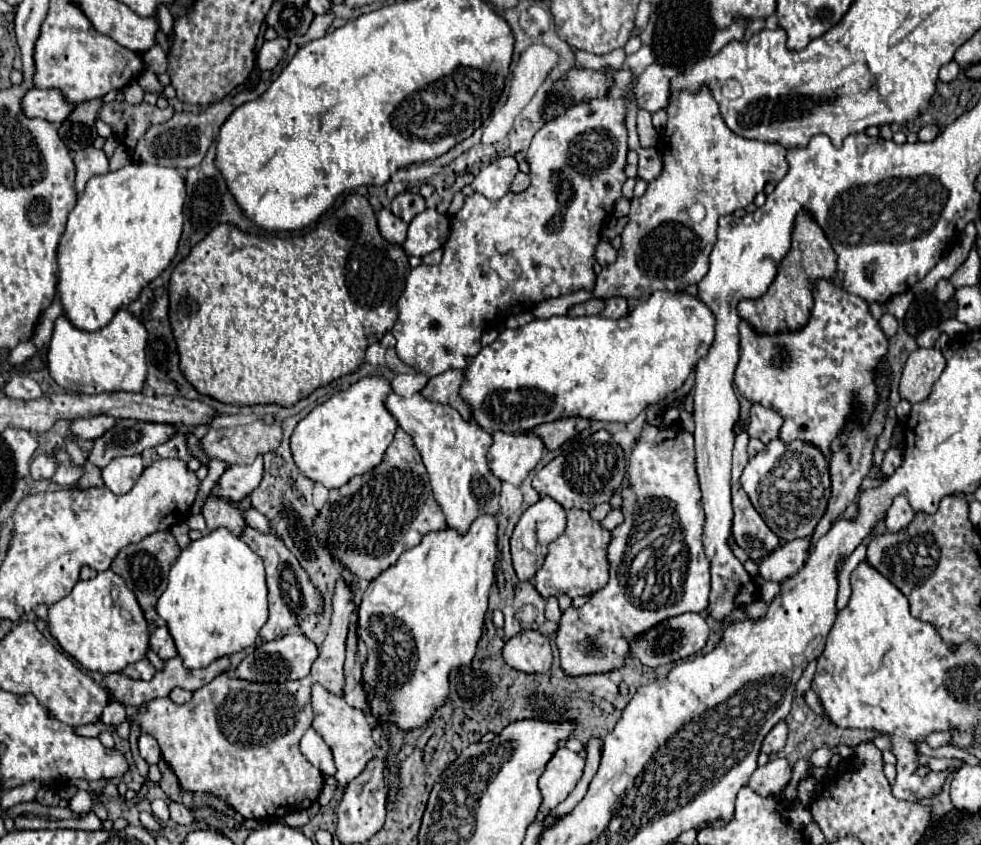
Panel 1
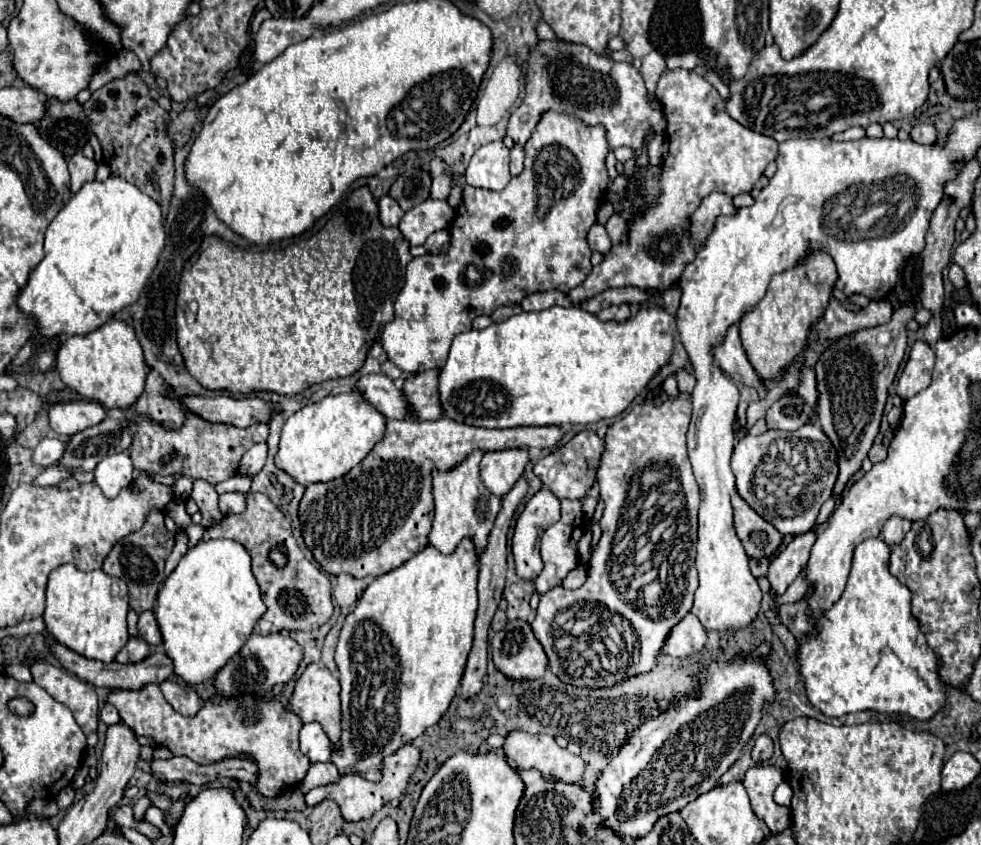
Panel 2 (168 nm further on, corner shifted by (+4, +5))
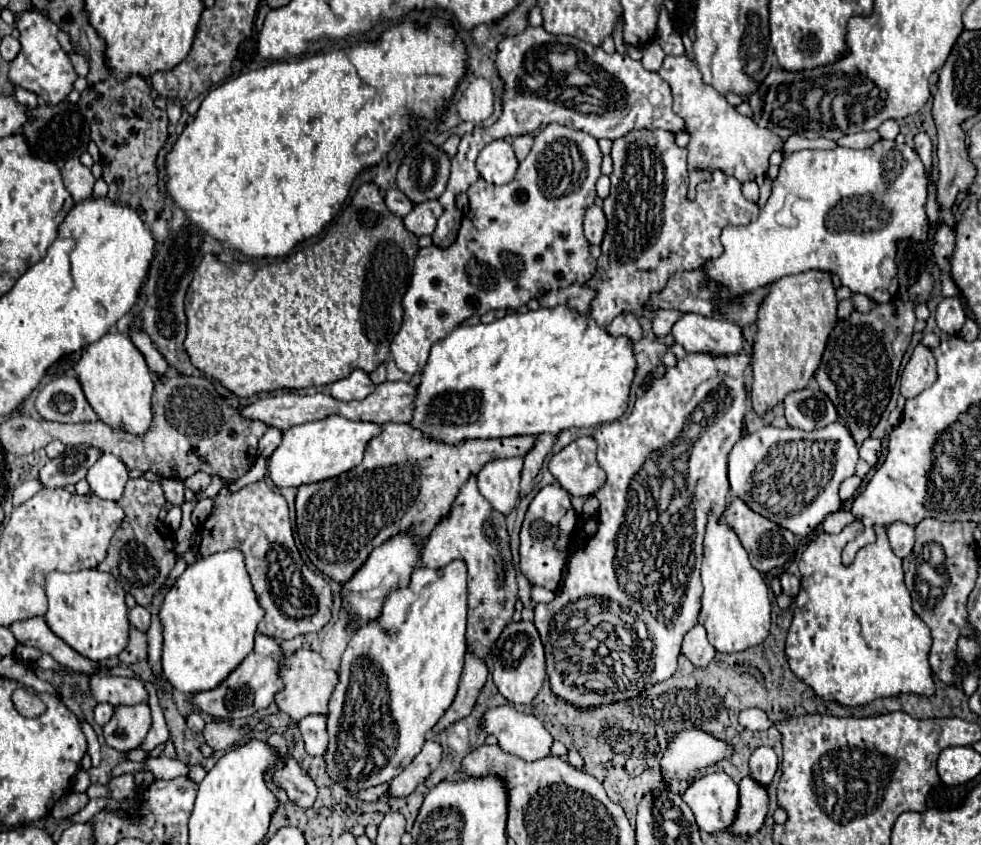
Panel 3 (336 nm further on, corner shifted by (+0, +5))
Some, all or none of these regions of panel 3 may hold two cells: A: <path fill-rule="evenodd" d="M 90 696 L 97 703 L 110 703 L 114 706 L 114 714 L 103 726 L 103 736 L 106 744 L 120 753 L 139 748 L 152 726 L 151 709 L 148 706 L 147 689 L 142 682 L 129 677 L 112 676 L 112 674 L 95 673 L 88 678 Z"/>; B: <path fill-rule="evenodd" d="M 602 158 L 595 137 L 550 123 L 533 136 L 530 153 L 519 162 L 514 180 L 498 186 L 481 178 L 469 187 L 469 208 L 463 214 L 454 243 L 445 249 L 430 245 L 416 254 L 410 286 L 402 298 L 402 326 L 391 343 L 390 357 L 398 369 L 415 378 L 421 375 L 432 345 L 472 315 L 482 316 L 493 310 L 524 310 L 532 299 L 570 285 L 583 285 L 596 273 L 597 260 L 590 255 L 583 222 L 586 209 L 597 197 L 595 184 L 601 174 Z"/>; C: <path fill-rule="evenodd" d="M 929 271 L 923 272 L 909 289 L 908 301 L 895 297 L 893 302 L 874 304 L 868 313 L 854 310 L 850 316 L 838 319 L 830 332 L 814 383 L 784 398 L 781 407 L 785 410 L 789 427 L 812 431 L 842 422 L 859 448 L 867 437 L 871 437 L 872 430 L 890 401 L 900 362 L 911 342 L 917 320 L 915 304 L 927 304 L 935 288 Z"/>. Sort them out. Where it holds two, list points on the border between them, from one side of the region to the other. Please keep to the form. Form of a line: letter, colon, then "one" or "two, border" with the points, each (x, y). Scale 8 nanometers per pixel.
A: two, border (146, 702), (136, 704), (120, 703), (114, 706)
B: one
C: two, border (814, 383), (835, 407), (839, 421)

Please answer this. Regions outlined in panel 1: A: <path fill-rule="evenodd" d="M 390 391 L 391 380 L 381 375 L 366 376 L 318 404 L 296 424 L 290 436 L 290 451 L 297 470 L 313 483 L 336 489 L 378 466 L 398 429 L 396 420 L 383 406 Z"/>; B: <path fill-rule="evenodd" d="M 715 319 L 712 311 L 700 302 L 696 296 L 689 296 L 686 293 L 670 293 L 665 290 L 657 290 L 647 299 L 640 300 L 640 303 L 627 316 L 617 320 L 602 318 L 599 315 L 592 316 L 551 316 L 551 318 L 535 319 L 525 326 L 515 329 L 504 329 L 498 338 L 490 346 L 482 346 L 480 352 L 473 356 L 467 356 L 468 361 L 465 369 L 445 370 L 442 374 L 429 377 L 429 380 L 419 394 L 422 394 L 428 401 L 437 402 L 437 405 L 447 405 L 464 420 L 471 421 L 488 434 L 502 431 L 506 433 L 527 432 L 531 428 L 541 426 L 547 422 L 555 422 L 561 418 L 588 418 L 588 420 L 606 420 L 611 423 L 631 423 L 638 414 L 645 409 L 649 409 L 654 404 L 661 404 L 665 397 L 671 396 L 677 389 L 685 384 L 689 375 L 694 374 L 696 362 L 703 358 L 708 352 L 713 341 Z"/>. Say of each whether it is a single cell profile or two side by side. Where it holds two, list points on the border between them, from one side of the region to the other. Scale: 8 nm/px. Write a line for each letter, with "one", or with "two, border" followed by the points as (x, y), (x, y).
A: one
B: two, border (463, 369), (458, 393), (470, 411), (471, 420)

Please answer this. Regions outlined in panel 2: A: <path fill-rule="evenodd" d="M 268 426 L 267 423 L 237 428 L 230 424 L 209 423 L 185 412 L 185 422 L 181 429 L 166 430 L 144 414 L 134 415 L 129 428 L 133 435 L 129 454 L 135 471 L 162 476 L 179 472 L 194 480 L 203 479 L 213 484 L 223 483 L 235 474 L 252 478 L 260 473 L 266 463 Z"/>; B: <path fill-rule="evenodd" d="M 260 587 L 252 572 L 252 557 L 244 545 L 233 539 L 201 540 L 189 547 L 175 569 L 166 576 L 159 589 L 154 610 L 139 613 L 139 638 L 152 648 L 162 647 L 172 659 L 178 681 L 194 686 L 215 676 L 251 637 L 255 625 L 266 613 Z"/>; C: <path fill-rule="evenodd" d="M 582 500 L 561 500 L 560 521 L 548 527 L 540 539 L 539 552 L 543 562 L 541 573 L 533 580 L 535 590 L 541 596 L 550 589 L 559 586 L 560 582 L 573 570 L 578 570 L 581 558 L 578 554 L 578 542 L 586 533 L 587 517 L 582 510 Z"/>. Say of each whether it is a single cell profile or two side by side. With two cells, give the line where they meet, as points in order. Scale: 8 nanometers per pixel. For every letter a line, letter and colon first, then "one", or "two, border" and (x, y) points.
A: two, border (265, 442), (257, 442), (240, 459), (236, 470), (237, 473)
B: two, border (153, 610), (152, 612), (161, 635), (161, 646)
C: one

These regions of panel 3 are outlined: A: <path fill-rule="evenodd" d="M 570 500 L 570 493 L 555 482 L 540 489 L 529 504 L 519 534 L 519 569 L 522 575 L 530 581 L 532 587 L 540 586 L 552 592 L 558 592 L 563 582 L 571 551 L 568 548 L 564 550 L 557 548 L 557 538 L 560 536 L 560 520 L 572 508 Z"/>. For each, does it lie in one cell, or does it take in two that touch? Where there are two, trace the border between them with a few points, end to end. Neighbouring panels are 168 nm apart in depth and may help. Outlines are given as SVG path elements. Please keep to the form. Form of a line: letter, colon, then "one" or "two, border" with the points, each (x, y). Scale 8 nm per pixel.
A: one

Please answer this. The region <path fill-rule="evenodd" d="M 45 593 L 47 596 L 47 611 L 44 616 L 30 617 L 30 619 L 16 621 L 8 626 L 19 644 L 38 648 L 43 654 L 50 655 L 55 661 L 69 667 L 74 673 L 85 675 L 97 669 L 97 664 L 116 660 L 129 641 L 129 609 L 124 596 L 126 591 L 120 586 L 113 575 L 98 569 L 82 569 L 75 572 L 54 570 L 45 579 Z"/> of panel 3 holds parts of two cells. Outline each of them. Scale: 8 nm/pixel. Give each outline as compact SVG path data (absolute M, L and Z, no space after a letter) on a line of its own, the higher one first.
M82 569L75 572L54 570L45 579L47 611L44 620L50 630L96 664L116 660L129 641L129 609L124 596L126 591L113 575L98 569Z
M43 616L30 617L30 619L16 621L8 626L14 638L19 644L38 648L43 654L50 655L55 661L69 667L74 673L85 675L97 669L95 661L90 661L72 647L66 645L60 637L57 637L48 627Z

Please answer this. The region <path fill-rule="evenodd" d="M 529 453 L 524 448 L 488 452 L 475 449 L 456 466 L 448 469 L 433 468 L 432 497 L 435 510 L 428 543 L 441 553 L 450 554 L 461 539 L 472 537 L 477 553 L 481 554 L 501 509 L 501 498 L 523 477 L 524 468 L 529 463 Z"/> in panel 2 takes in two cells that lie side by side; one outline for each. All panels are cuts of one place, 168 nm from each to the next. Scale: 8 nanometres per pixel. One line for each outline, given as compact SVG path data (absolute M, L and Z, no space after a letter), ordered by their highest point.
M524 448L501 449L484 453L480 476L485 488L502 498L523 477L530 451Z
M475 449L458 465L448 469L433 468L431 471L435 510L428 543L441 553L453 553L464 537L472 537L478 554L486 548L488 534L501 509L501 498L489 492L481 480L479 465L484 453L481 449Z

